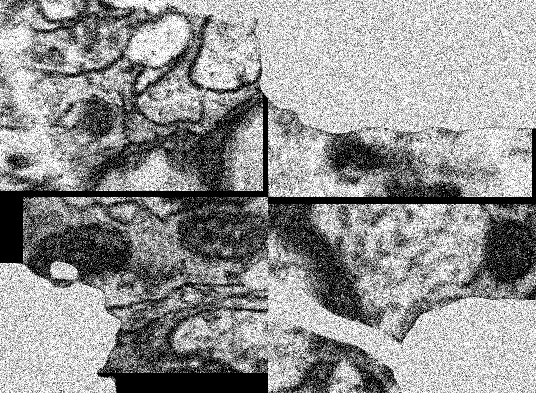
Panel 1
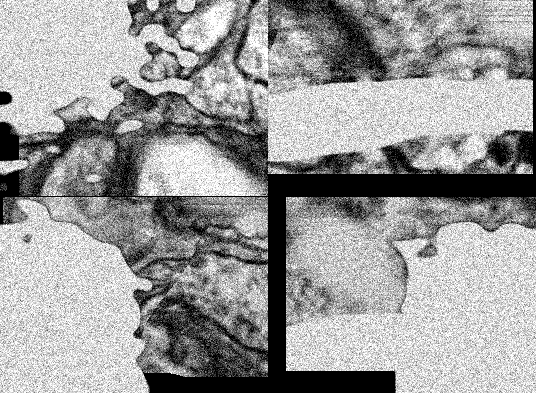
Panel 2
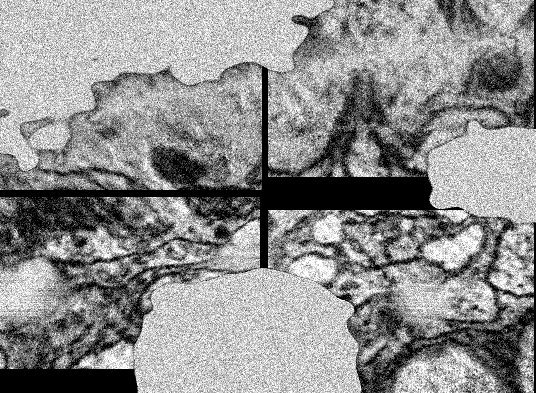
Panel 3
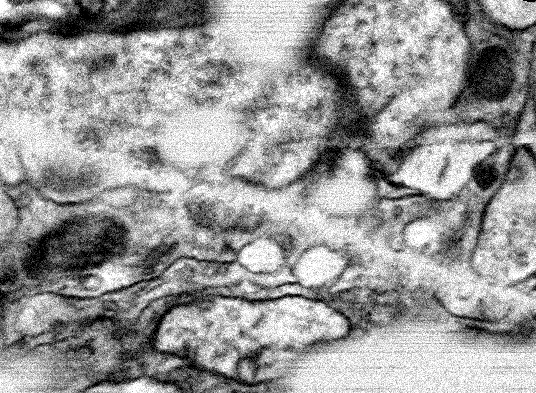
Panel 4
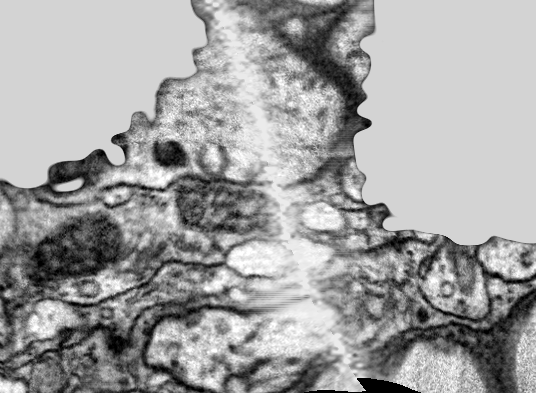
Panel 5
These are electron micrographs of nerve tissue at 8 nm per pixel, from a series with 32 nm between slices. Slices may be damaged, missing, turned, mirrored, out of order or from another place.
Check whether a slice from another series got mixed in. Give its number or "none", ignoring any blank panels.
none

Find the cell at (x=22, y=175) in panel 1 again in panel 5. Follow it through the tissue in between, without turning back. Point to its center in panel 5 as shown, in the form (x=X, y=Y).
(x=198, y=354)

